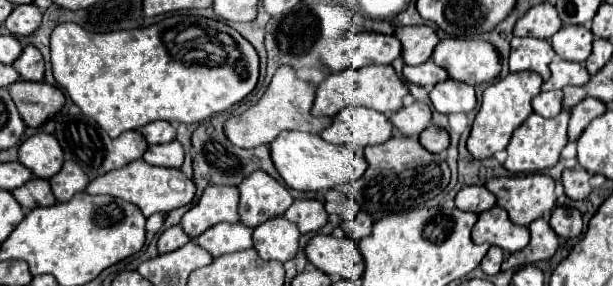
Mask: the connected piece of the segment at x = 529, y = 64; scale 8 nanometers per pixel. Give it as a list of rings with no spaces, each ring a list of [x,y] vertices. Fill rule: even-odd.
[[[513,37],[511,39],[511,71],[535,71],[547,81],[551,77],[549,63],[555,57],[555,51],[549,41],[533,37]]]

